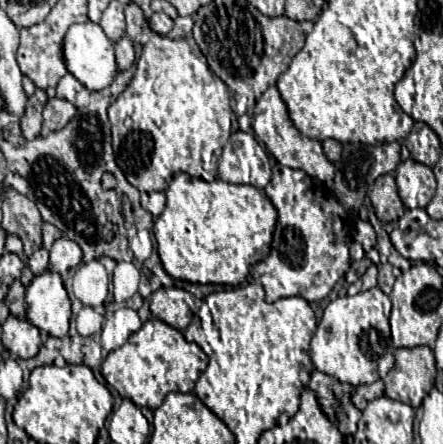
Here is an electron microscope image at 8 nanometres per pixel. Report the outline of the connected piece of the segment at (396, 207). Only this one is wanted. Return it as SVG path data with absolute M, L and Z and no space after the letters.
M383 174L375 180L373 190L371 190L371 202L375 208L375 214L381 222L393 222L399 216L403 216L405 206L397 194L397 186L395 186L395 178L391 174Z

